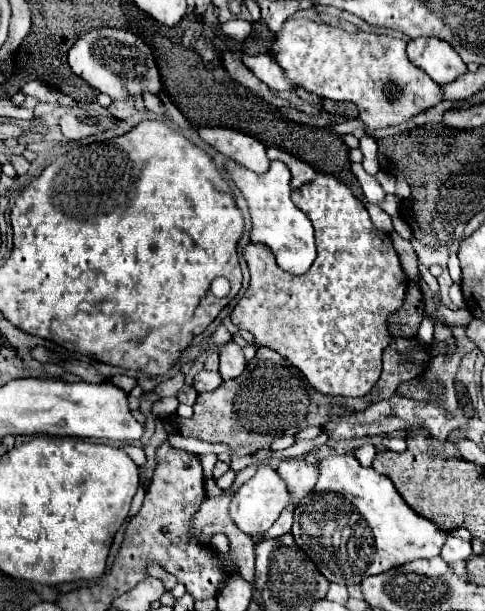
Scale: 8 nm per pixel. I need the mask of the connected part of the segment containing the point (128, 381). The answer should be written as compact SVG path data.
M115 374L115 376L111 376L109 378L117 388L121 388L121 390L125 390L127 394L131 392L131 388L137 384L137 380L133 378L133 376L127 376L127 374Z

